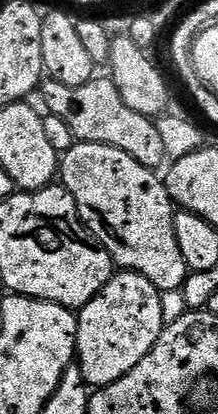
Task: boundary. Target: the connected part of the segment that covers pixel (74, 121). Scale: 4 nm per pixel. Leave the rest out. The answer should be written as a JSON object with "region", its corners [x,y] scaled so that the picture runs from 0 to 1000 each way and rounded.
{"region":[[[436,184],[376,208],[312,208],[225,193],[183,210],[179,227],[206,234],[202,263],[225,263],[339,324],[330,331],[349,341],[546,357],[546,367],[583,367],[601,386],[638,386],[638,396],[706,415],[761,399],[748,338],[729,331],[716,292],[619,271],[619,261],[583,261],[583,242],[546,232],[546,213],[514,186]]]}

